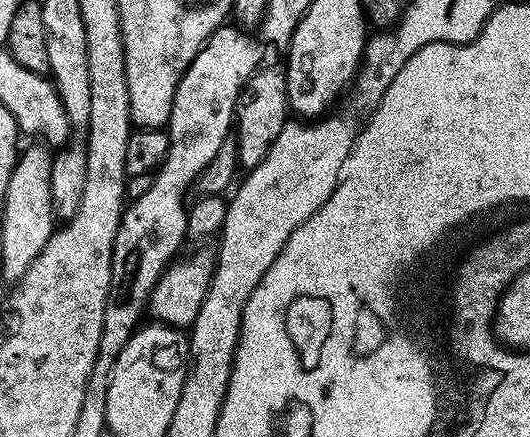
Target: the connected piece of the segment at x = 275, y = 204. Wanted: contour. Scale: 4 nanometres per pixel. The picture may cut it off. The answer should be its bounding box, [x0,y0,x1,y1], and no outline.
[173,114,357,418]

